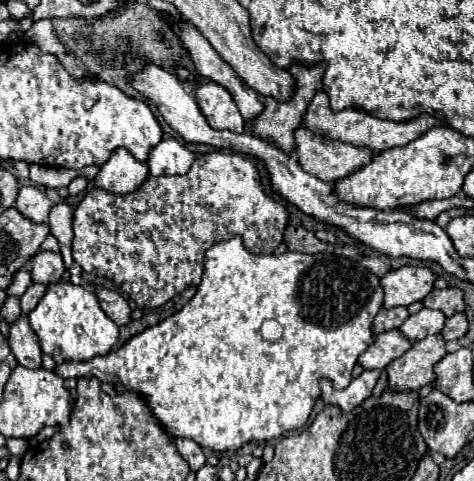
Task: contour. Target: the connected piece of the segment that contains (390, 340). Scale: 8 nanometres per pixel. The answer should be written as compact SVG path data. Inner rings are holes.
M388 330L374 338L374 344L358 358L366 370L384 370L392 360L412 348L412 342L400 330Z

